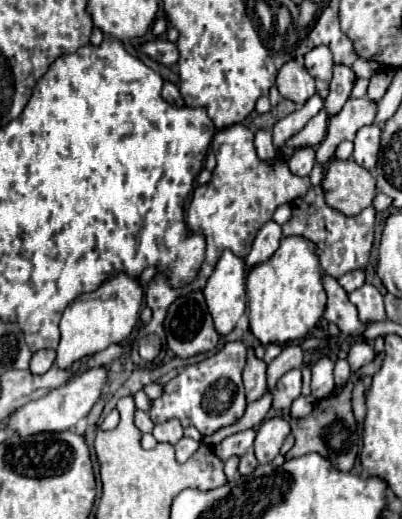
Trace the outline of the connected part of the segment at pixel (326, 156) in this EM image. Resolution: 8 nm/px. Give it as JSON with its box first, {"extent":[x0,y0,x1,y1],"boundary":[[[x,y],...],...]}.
{"extent":[311,97,377,185],"boundary":[[[351,97],[343,109],[329,119],[329,127],[327,127],[327,137],[325,141],[317,147],[317,165],[311,171],[311,183],[319,185],[323,179],[323,167],[325,163],[333,157],[337,145],[341,141],[353,141],[355,133],[363,127],[363,125],[371,125],[375,121],[377,115],[377,103],[371,101],[369,97]]]}

